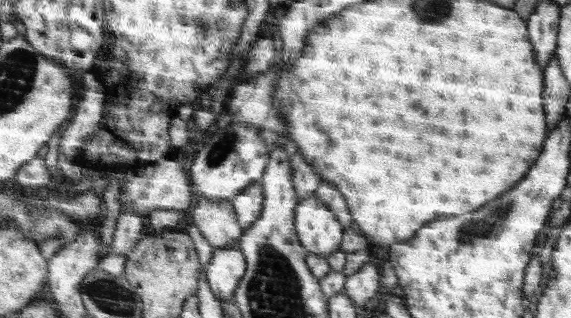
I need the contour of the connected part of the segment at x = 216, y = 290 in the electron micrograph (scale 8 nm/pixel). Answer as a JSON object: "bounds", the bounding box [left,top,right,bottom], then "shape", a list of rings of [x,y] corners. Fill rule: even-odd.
{"bounds":[206,238,245,301],"shape":[[[240,238],[222,249],[214,249],[213,256],[206,268],[206,279],[212,295],[219,301],[231,299],[236,292],[242,276],[245,275],[244,253],[239,246]]]}

